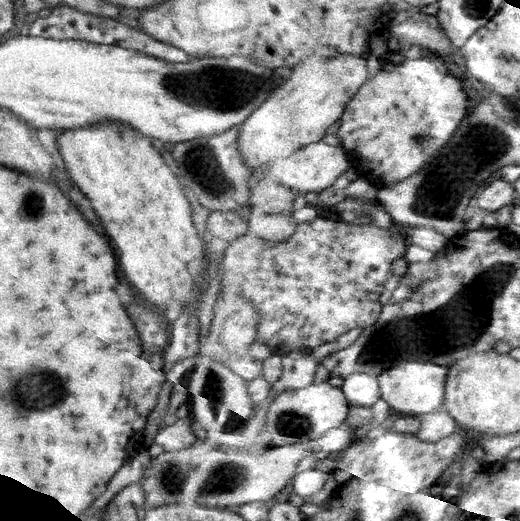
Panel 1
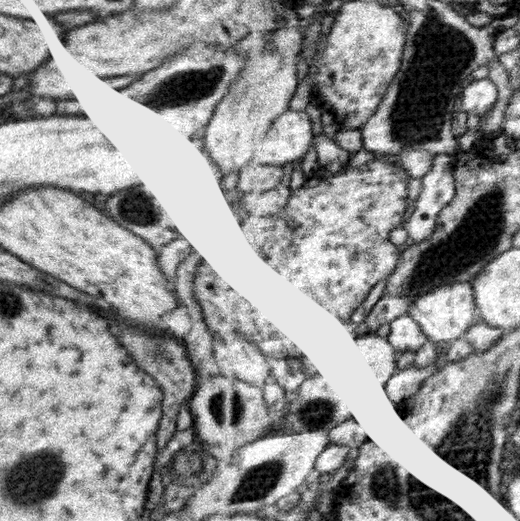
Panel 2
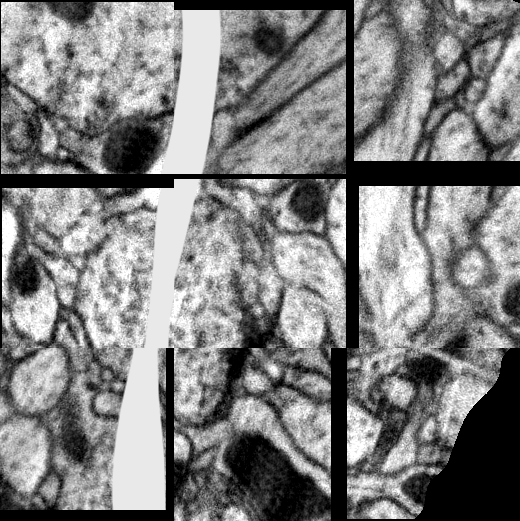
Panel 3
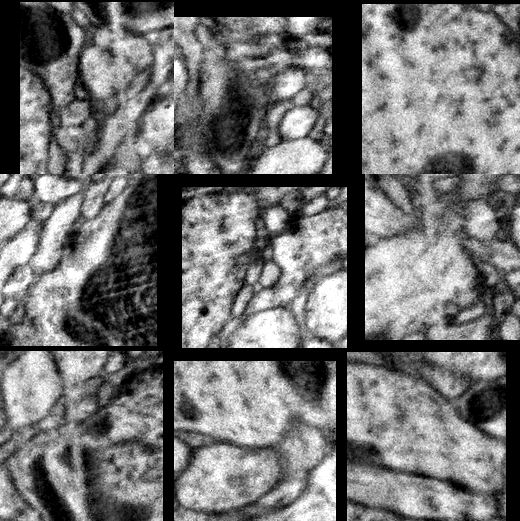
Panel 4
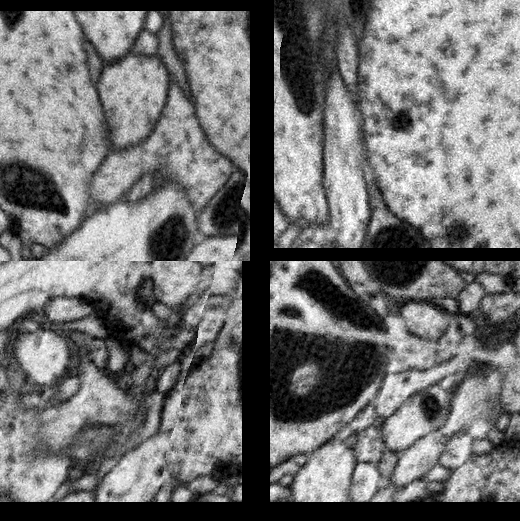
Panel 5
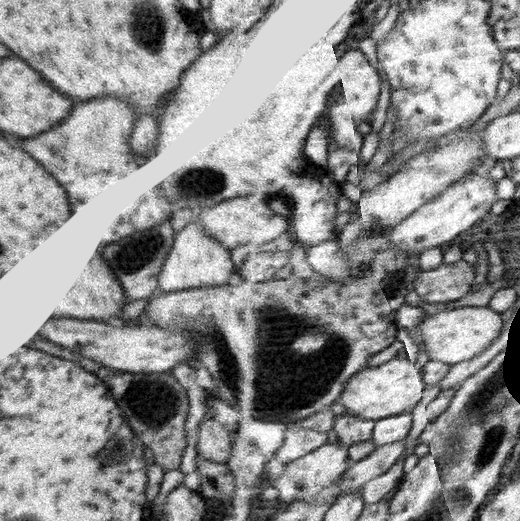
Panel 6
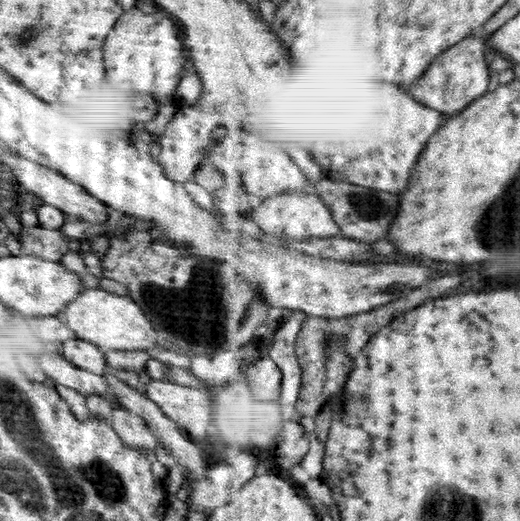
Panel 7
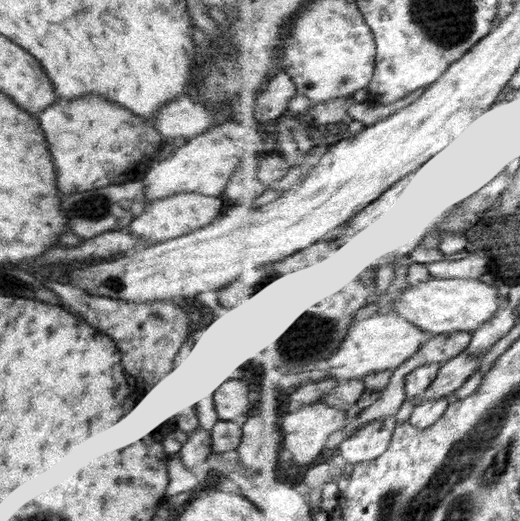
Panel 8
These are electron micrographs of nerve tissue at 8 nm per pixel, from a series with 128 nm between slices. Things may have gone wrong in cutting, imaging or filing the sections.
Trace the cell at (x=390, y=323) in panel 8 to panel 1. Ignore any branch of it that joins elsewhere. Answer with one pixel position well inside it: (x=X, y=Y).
(x=419, y=388)

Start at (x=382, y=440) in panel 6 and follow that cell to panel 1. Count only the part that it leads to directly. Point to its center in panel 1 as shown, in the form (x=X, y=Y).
(x=364, y=391)

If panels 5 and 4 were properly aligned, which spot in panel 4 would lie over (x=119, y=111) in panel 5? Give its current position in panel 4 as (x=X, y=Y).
(x=224, y=467)

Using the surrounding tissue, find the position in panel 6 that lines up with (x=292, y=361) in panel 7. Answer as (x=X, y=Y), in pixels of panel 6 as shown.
(x=183, y=414)

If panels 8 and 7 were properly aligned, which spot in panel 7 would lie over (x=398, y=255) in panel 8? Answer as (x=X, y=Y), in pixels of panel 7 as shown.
(x=100, y=234)

